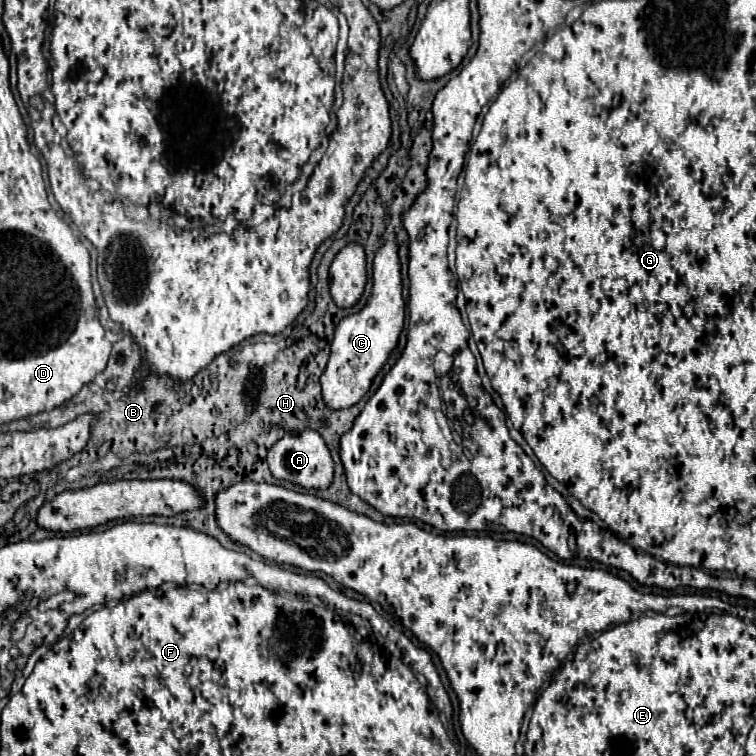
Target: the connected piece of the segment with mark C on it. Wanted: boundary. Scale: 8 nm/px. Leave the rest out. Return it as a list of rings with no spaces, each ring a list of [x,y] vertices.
[[[386,234],[382,248],[376,252],[372,280],[376,282],[366,306],[358,314],[350,314],[338,322],[334,340],[330,344],[328,364],[320,376],[322,400],[330,410],[350,408],[368,392],[374,376],[388,360],[402,332],[404,298],[402,298],[402,276],[400,276],[400,262],[396,254],[394,234]]]

